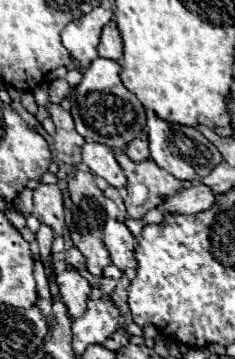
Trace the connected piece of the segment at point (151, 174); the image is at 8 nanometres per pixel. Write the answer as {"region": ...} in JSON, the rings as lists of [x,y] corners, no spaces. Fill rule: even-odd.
{"region":[[[124,152],[116,154],[118,164],[122,166],[126,178],[128,178],[128,192],[130,192],[130,200],[126,200],[130,204],[130,210],[140,210],[142,214],[156,208],[162,198],[166,196],[174,196],[182,190],[182,182],[176,180],[172,174],[168,174],[166,170],[158,168],[156,162],[152,160],[144,160],[144,162],[132,162]],[[136,186],[144,186],[146,188],[146,198],[142,204],[134,206],[134,198],[132,192]]]}

